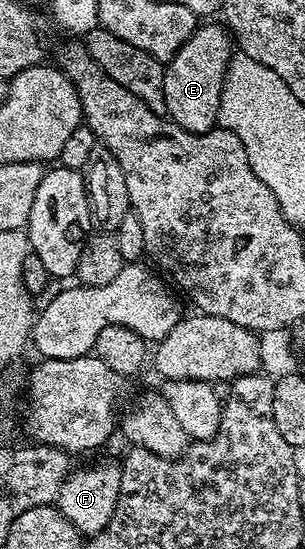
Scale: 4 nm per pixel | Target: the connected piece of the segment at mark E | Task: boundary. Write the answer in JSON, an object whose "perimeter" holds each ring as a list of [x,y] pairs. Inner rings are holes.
{"perimeter":[[[205,22],[183,42],[183,46],[165,64],[163,98],[168,119],[183,130],[204,134],[218,127],[219,106],[229,61],[235,52],[231,33],[224,23]]]}

